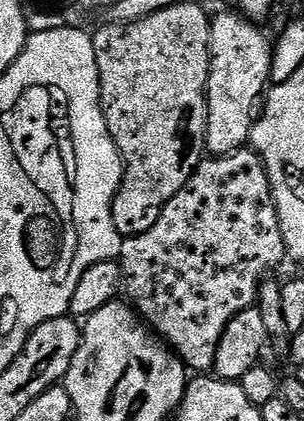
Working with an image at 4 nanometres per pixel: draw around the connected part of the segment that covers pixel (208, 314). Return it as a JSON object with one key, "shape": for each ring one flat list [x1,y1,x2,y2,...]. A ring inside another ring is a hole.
{"shape":[[247,147,230,153,227,157,211,156,204,159,198,165,198,170,191,175,188,183,184,183,182,190,160,211,160,219,156,219,155,225,144,235,127,237,122,242,122,255,120,264,122,266,122,287,127,302,136,310,143,322,165,344,175,357,181,359,183,365,190,371,206,371,213,366,216,357,216,347,220,343,220,335,224,335,224,327,240,315,240,311,251,308,258,300,258,288,262,282,271,276,270,273,281,261,287,260,286,248,284,247,284,235,280,231,280,219,274,206,274,196,270,190,268,171,264,167,262,158,254,152,253,148]]}

